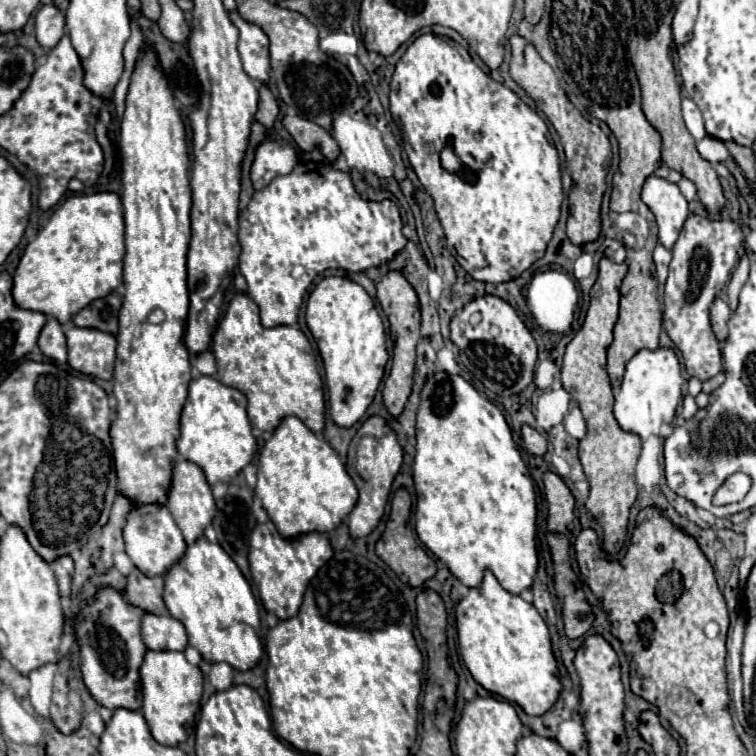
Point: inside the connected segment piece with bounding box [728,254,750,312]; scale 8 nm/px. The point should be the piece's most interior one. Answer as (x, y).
(740, 275)

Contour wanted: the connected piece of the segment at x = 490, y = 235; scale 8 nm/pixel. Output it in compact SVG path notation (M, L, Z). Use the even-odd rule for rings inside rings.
M421 34L417 36L409 48L405 50L405 54L399 58L397 66L395 66L395 72L393 72L393 80L390 83L389 105L390 111L393 116L399 116L399 122L401 122L401 128L403 128L403 148L409 156L409 162L415 170L415 174L419 176L423 188L431 194L433 202L435 202L435 210L437 210L437 216L441 220L441 226L445 230L445 238L447 238L447 246L449 250L453 252L455 260L463 266L463 270L473 276L475 280L481 280L481 282L507 282L511 278L517 278L521 272L525 272L535 260L543 258L545 254L545 248L553 236L553 230L555 230L555 224L559 220L559 206L563 202L563 190L561 190L561 166L559 166L559 156L557 156L557 148L547 142L547 124L539 118L539 114L535 110L531 110L513 90L509 90L507 86L503 86L501 82L493 80L489 74L485 74L475 62L473 62L467 50L463 49L459 51L454 46L451 46L449 42L436 34ZM445 146L451 146L453 152L459 156L463 168L457 172L457 174L449 174L447 170L441 168L439 164L439 152L445 148Z

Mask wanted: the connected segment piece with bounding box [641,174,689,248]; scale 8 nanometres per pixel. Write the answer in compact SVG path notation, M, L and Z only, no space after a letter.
M651 174L641 190L641 200L649 206L649 210L655 216L657 228L659 228L659 242L665 244L665 248L673 248L687 216L687 200L681 194L679 186Z

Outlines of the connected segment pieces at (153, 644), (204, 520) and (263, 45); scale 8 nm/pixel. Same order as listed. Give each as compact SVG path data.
M145 614L141 622L141 636L149 650L179 650L187 646L187 634L179 620L171 616Z
M179 460L173 464L173 484L169 490L169 500L167 500L167 508L171 512L171 516L175 518L177 526L181 528L185 542L187 544L195 544L195 540L199 540L203 536L203 530L211 524L211 520L217 514L215 508L215 500L211 494L211 486L205 480L203 470L189 462L189 460Z
M231 10L229 18L239 30L237 50L239 50L245 72L253 80L269 82L269 74L267 74L269 72L269 40L265 32L259 26L243 20L237 10Z

